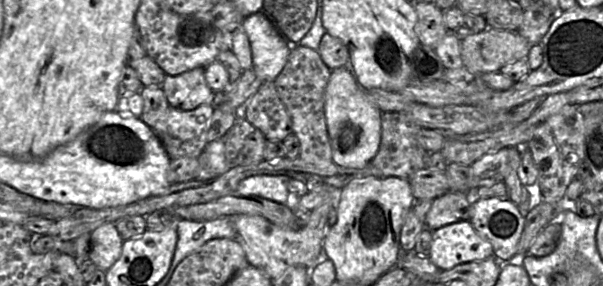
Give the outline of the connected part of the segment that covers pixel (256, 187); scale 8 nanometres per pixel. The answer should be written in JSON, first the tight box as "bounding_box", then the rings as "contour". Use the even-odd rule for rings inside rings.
{"bounding_box":[236,175,292,205],"contour":[[[254,175],[243,179],[237,186],[236,194],[259,196],[264,199],[286,205],[292,199],[286,175]]]}

